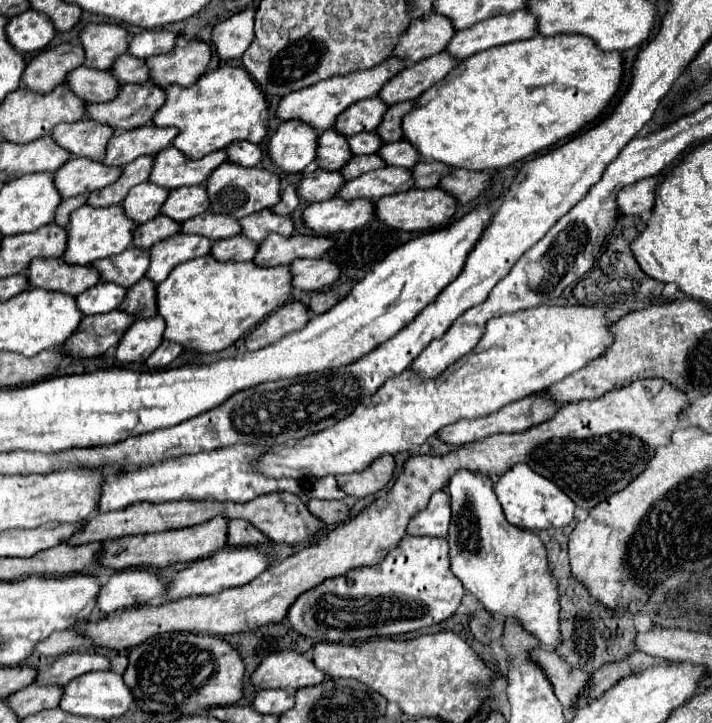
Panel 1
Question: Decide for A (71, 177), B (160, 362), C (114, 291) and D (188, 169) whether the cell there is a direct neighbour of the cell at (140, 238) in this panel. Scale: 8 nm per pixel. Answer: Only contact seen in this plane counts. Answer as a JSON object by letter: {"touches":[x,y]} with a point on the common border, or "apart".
{"A":"apart","B":"apart","C":"apart","D":"apart"}

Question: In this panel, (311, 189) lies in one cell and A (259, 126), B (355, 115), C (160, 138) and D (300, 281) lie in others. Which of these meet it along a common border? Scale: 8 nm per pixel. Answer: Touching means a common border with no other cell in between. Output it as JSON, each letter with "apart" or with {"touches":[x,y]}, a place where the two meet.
{"A":"apart","B":"apart","C":"apart","D":"apart"}

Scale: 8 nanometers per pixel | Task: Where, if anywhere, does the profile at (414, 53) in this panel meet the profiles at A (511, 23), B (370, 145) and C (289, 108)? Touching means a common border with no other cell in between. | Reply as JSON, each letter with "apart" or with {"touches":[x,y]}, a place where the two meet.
{"A":{"touches":[447,42]},"B":"apart","C":{"touches":[400,58]}}

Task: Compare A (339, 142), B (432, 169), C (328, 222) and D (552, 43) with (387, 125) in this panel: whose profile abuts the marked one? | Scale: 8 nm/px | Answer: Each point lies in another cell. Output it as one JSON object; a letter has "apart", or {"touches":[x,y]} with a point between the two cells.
{"A":"apart","B":"apart","C":"apart","D":{"touches":[402,119]}}

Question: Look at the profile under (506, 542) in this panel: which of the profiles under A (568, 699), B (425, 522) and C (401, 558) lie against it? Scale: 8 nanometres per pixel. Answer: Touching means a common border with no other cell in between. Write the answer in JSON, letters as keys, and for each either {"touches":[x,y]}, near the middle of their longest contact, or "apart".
{"A":{"touches":[547,648]},"B":{"touches":[451,513]},"C":{"touches":[451,568]}}

